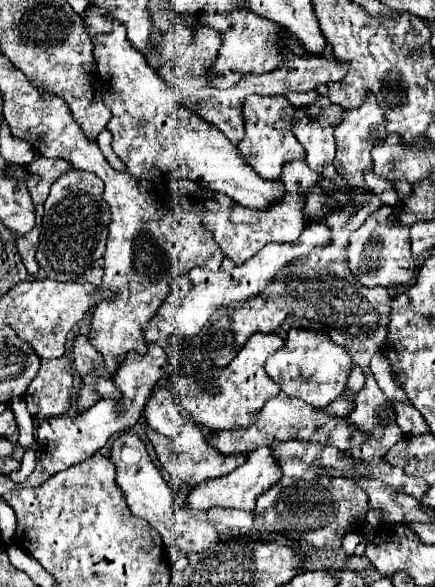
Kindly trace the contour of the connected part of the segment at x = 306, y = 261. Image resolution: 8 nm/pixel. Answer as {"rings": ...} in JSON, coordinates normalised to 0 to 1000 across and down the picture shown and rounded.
{"rings":[[[818,322],[816,344],[825,344],[825,354],[793,351],[779,361],[766,361],[747,371],[747,382],[766,388],[766,416],[756,416],[752,426],[720,429],[706,440],[683,443],[683,450],[669,450],[669,470],[651,477],[628,477],[609,497],[582,511],[568,511],[549,525],[513,535],[503,545],[476,552],[462,562],[462,610],[467,617],[485,617],[485,627],[513,627],[522,624],[540,603],[559,593],[568,576],[586,566],[637,566],[655,538],[678,535],[692,542],[706,542],[715,549],[743,552],[756,576],[784,589],[807,613],[834,630],[839,654],[825,664],[816,678],[816,692],[825,692],[825,719],[834,719],[834,729],[857,736],[862,743],[876,743],[880,767],[894,767],[917,746],[926,746],[926,736],[913,722],[894,722],[894,729],[867,729],[867,709],[862,698],[885,688],[885,671],[871,664],[862,644],[848,634],[848,610],[876,596],[890,572],[890,552],[899,542],[899,501],[890,491],[839,491],[811,477],[811,470],[770,467],[766,460],[789,460],[793,450],[793,412],[802,409],[802,399],[821,392],[857,361],[878,349],[871,337],[832,322]]]}

